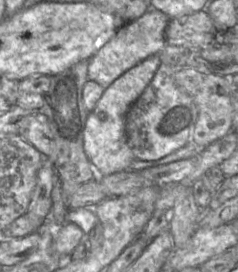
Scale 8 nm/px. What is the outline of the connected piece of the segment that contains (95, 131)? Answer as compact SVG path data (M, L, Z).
M152 55L127 70L105 89L95 108L89 112L84 130L84 151L100 176L129 170L131 163L136 159L128 145L125 129L126 115L152 81L160 65L158 55Z

